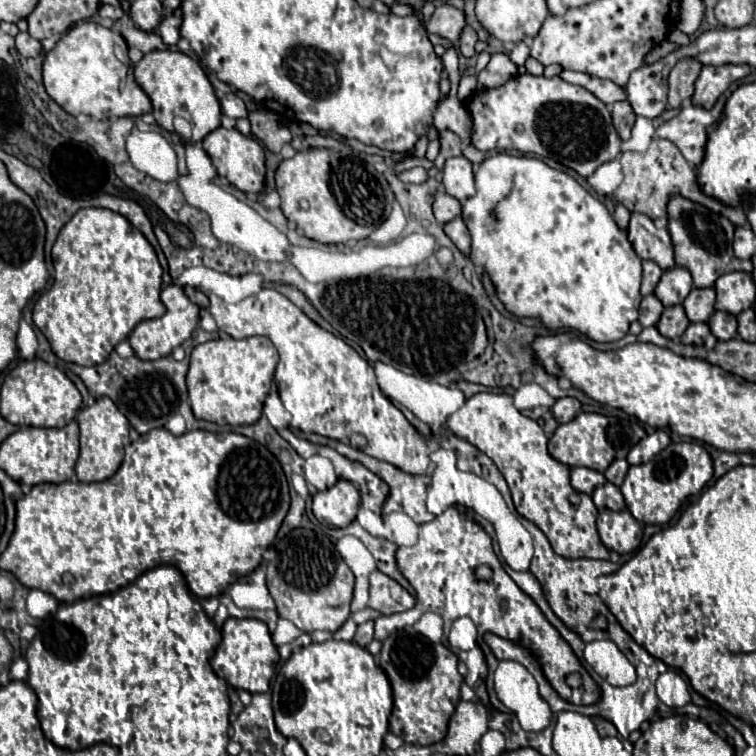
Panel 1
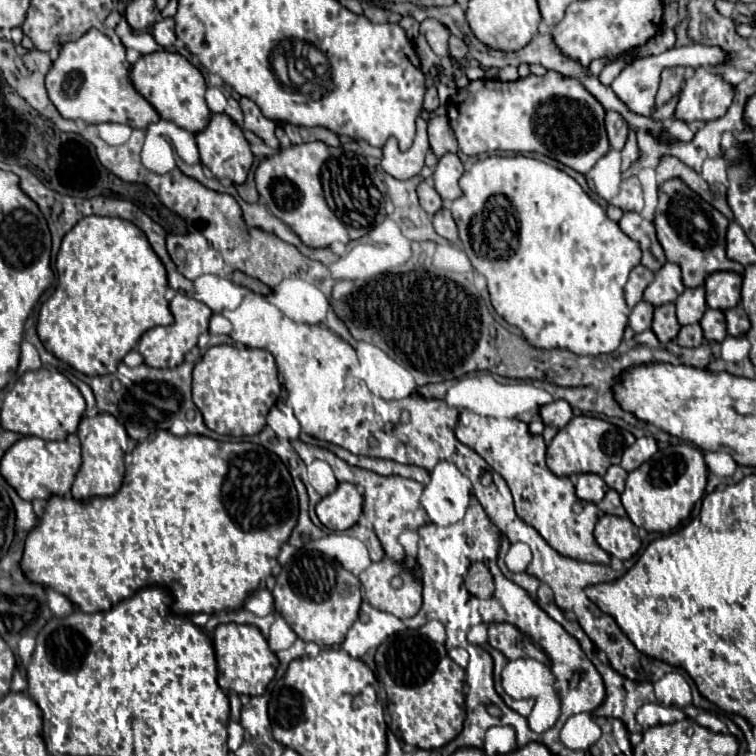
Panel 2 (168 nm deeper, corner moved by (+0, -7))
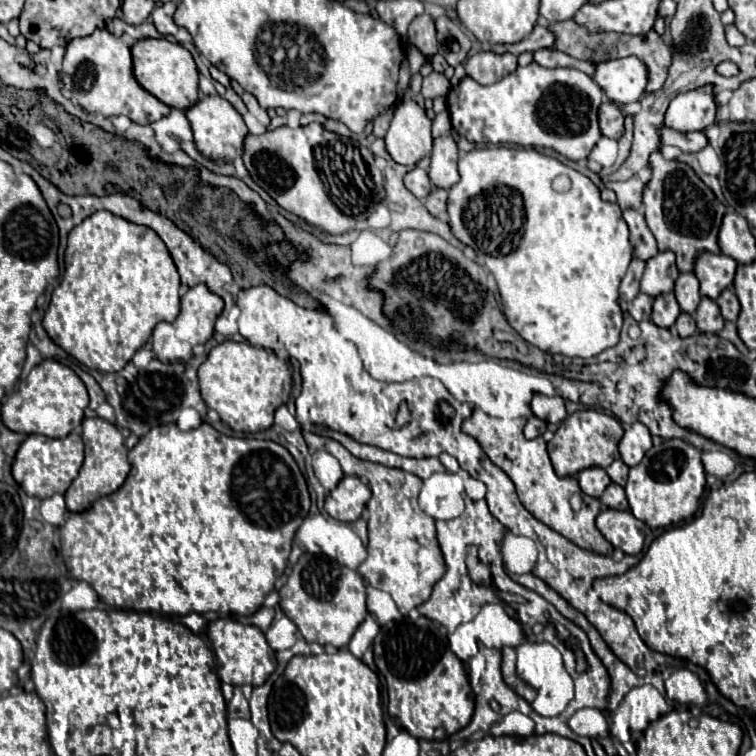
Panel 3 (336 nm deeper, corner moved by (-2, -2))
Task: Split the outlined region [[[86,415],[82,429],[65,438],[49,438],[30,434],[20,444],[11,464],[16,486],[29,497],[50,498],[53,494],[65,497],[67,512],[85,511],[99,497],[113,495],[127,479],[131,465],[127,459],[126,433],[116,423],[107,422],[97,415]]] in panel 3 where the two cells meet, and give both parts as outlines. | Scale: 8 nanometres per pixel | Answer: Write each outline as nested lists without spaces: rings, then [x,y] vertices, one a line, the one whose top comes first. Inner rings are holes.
[[[86,415],[82,421],[82,429],[79,430],[84,443],[84,462],[79,469],[71,486],[65,492],[67,512],[85,511],[94,504],[99,497],[113,495],[127,479],[131,465],[127,459],[129,450],[125,446],[126,433],[122,432],[116,423],[107,422],[97,415]]]
[[[73,431],[65,438],[49,438],[40,434],[30,434],[20,444],[11,464],[11,474],[16,486],[29,497],[50,498],[53,494],[65,495],[69,486],[78,476],[83,465],[84,443],[79,432]]]

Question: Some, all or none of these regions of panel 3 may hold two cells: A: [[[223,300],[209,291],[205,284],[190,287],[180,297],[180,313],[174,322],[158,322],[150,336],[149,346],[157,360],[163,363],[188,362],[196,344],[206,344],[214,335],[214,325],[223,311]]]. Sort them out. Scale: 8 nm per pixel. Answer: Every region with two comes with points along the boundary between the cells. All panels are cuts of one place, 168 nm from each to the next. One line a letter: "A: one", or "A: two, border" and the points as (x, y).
A: one

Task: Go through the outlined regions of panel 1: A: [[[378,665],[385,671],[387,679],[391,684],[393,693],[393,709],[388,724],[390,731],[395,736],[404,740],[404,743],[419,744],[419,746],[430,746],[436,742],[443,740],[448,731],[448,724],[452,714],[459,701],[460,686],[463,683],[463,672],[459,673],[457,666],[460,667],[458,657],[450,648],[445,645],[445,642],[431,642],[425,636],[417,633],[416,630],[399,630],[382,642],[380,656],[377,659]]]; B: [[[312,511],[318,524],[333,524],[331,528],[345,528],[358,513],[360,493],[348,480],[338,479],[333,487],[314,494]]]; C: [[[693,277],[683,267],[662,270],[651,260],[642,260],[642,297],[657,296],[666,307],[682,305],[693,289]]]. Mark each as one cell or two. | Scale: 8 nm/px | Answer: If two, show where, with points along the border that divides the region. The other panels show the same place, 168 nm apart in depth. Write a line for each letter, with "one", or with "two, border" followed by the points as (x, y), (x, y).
A: one
B: one
C: two, border (664, 270), (654, 287), (654, 294)

